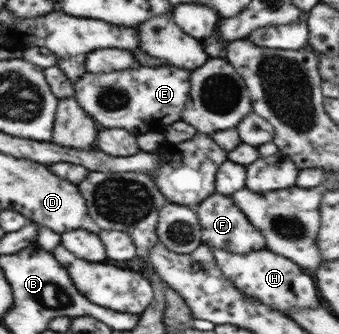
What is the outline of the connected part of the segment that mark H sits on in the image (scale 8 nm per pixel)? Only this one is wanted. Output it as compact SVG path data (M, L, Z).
M213 248L217 267L222 274L246 297L259 300L274 310L288 314L290 308L318 308L318 290L314 278L304 274L292 260L280 257L271 250L251 250L248 254L236 254L235 251Z

